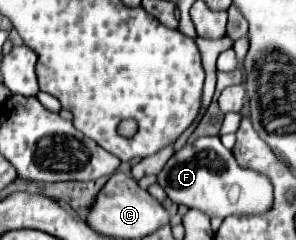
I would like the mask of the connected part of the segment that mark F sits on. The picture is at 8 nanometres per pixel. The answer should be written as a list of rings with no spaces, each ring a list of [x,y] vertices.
[[[199,137],[193,143],[181,147],[159,171],[157,183],[165,189],[169,199],[177,205],[187,205],[205,211],[209,217],[229,217],[229,215],[247,215],[263,213],[271,207],[273,187],[265,175],[259,175],[249,169],[249,187],[245,181],[245,169],[235,163],[235,157],[229,149],[223,147],[219,137]]]

